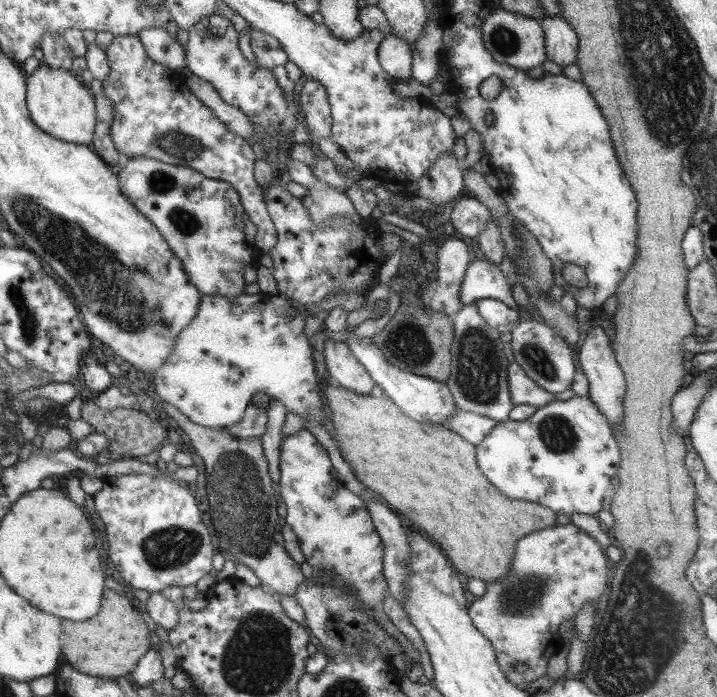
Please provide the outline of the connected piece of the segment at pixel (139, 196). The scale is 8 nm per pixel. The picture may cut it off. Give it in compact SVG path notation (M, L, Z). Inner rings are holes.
M129 158L125 168L119 173L119 186L128 201L134 203L138 211L146 216L162 234L169 247L177 254L182 266L202 295L216 295L240 299L244 294L244 272L246 264L258 266L262 254L256 246L257 229L248 218L238 191L227 182L206 178L196 170L184 166L174 166L154 158Z

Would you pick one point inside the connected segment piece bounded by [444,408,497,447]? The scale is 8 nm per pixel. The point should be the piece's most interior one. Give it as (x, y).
(472, 427)

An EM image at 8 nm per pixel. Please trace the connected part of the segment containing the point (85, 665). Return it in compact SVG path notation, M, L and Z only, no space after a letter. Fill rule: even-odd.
M104 590L102 610L96 614L96 618L90 618L88 622L74 622L64 620L62 632L68 636L66 642L61 644L61 652L76 670L91 677L115 679L121 676L129 676L138 664L138 661L151 650L152 644L149 637L149 629L132 602L128 598L114 592Z

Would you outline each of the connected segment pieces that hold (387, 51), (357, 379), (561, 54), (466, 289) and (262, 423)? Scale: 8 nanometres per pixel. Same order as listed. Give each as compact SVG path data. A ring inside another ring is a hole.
M386 34L378 49L381 67L392 79L408 80L412 76L411 45L393 34Z
M326 340L324 356L332 382L356 394L368 396L372 393L375 382L365 370L365 366L362 366L350 351L346 342Z
M548 16L540 21L545 34L547 59L562 66L564 73L575 70L580 42L570 23L562 16Z
M481 253L467 266L460 300L462 304L474 304L484 298L494 298L511 309L521 310L512 297L512 285L499 265L490 262Z
M255 400L248 405L242 420L236 424L225 427L222 431L228 431L230 435L238 439L256 439L262 440L262 435L268 425L268 416L266 416L265 400Z

